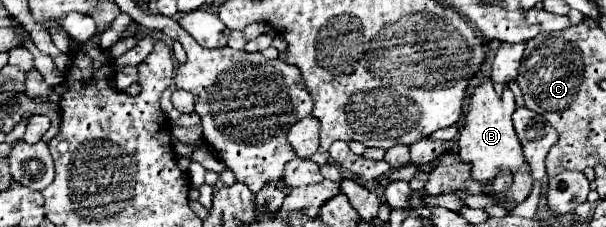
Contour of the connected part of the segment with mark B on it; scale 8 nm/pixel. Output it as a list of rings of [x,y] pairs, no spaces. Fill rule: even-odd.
[[[484,78],[482,84],[474,88],[474,92],[468,96],[468,100],[470,104],[466,108],[464,124],[458,134],[458,154],[464,162],[472,164],[472,178],[478,182],[490,182],[500,170],[510,170],[514,174],[510,192],[498,200],[502,206],[506,206],[508,202],[520,204],[530,194],[532,178],[530,178],[528,164],[524,162],[520,140],[512,126],[512,112],[516,108],[514,94],[510,92],[510,88],[504,88],[502,94],[496,94],[492,82]]]

